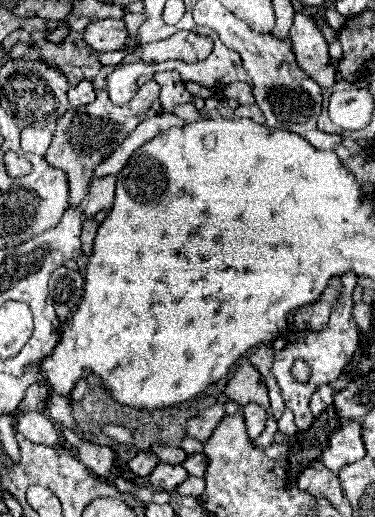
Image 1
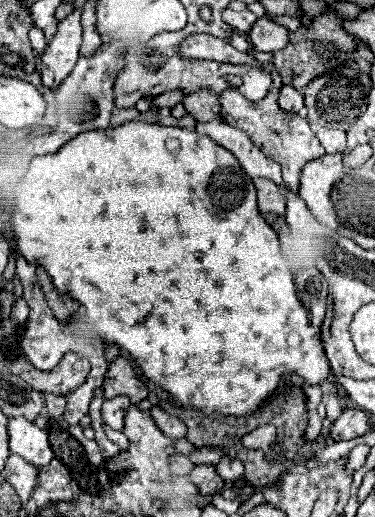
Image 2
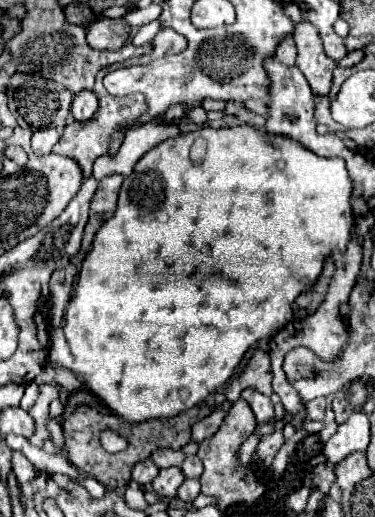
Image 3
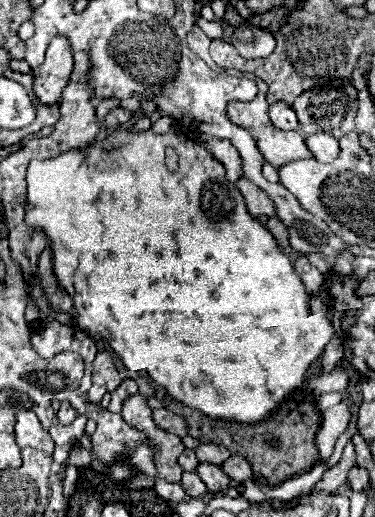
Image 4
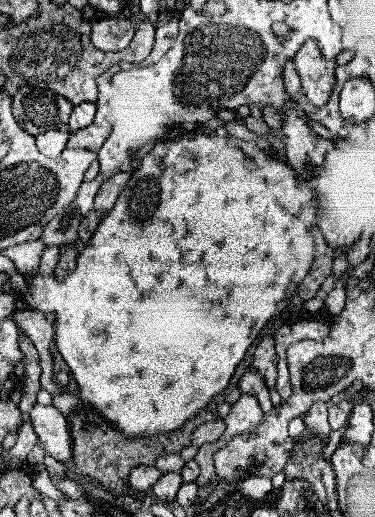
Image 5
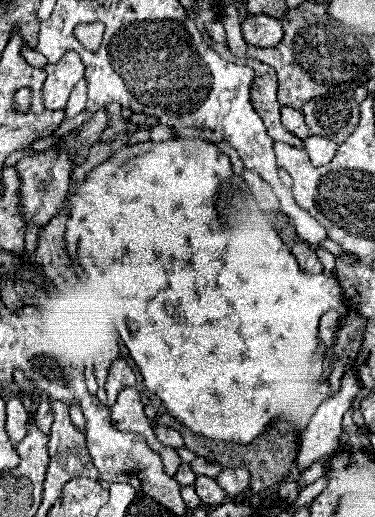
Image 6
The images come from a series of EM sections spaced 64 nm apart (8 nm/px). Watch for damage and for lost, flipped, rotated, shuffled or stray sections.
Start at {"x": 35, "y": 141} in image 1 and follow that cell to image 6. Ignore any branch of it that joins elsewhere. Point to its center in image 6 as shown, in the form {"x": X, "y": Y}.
{"x": 320, "y": 150}

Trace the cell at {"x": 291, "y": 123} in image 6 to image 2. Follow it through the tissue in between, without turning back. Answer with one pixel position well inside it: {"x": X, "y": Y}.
{"x": 291, "y": 100}

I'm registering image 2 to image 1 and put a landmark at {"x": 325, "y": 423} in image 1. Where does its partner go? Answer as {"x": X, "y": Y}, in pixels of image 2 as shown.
{"x": 50, "y": 423}

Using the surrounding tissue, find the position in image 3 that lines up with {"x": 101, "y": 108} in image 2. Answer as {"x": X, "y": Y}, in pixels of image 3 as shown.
{"x": 273, "y": 108}

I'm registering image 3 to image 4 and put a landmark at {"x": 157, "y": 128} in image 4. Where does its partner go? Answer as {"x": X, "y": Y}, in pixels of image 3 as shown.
{"x": 211, "y": 129}

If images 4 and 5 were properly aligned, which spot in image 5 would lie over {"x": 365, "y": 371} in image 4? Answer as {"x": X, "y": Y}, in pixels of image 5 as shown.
{"x": 20, "y": 379}

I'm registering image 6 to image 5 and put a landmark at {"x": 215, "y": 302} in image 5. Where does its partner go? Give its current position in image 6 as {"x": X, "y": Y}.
{"x": 157, "y": 303}

